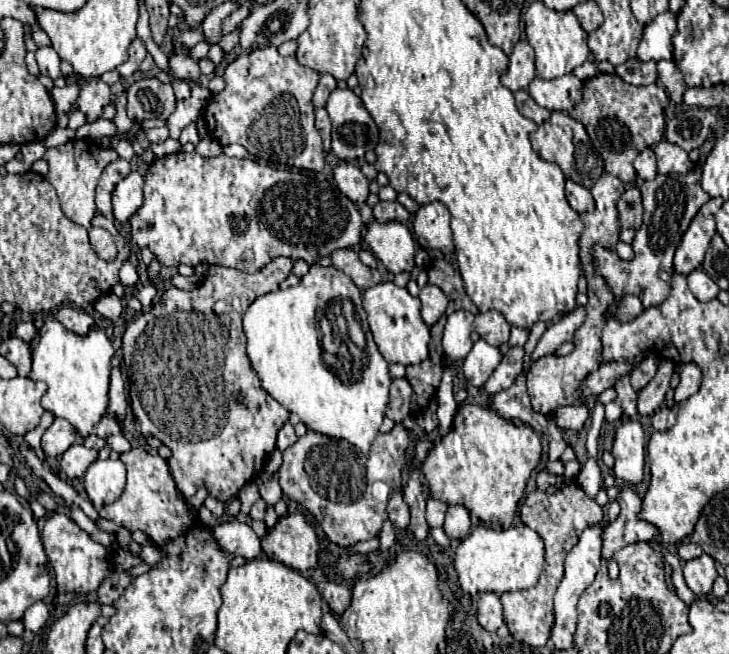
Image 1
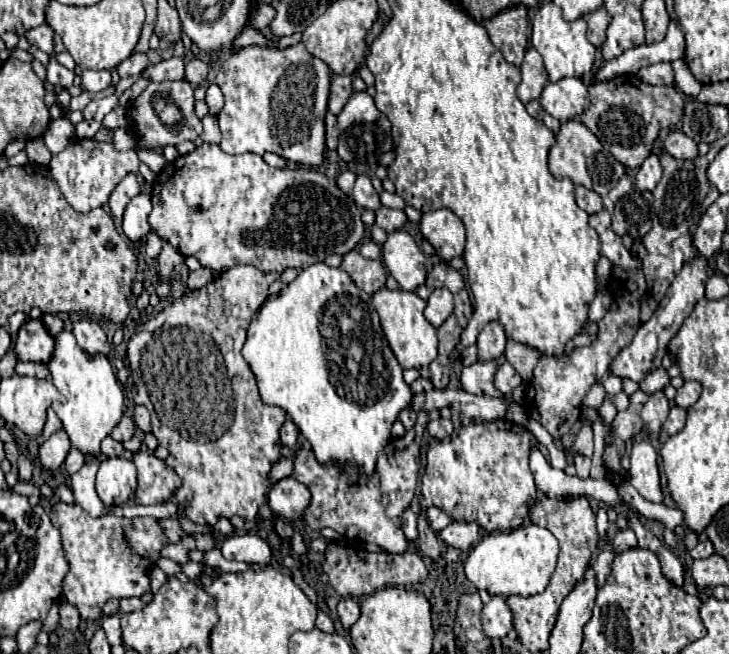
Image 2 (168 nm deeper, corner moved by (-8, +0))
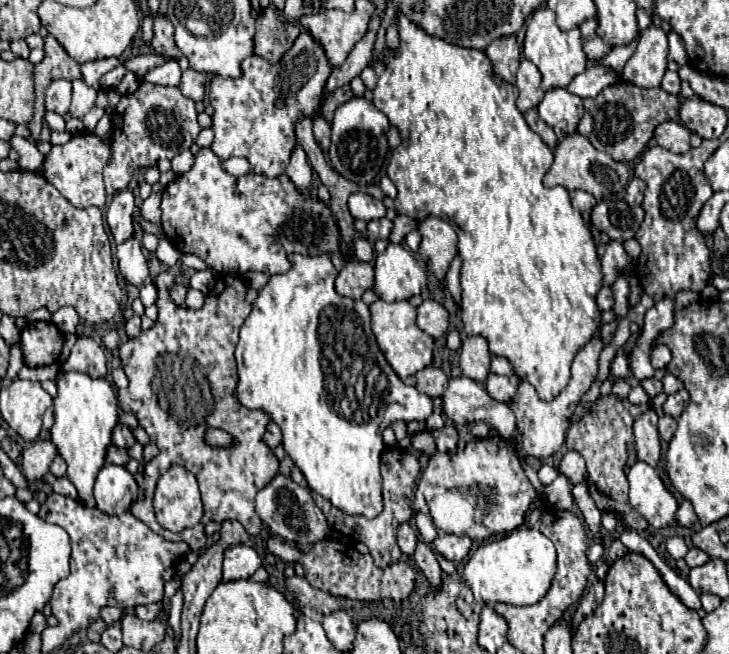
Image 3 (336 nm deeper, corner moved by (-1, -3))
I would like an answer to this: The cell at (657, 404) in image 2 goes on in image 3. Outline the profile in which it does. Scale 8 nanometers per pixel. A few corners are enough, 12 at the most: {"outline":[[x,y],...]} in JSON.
{"outline":[[652,408],[634,420],[638,458],[656,466],[660,458],[658,414]]}

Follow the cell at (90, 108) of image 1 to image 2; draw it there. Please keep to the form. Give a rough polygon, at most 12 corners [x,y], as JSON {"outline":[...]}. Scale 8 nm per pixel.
{"outline":[[85,69],[81,73],[87,91],[103,91],[111,85],[111,71]]}

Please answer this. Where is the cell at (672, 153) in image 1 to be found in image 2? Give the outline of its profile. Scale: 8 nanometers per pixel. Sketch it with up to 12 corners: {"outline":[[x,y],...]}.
{"outline":[[669,131],[663,145],[675,159],[697,157],[697,143]]}

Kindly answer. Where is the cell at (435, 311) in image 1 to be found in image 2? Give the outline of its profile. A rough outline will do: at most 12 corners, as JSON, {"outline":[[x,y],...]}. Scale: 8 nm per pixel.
{"outline":[[435,289],[427,301],[425,319],[441,327],[453,313],[449,289]]}

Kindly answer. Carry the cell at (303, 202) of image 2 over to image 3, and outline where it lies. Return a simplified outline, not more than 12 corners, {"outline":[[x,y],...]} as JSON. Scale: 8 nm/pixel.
{"outline":[[210,148],[162,190],[164,236],[222,274],[340,250],[286,174],[232,176]]}

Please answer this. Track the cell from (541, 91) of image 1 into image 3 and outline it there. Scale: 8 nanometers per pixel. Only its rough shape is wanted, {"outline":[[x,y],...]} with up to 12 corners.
{"outline":[[554,88],[538,104],[558,138],[576,132],[582,98]]}

